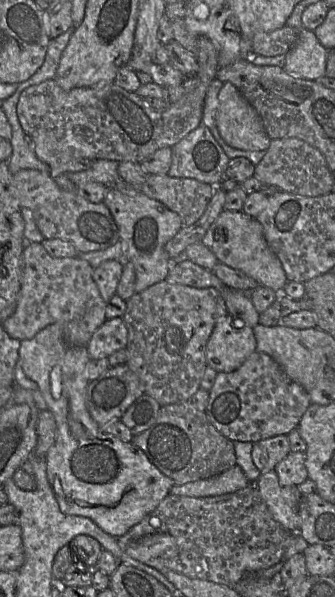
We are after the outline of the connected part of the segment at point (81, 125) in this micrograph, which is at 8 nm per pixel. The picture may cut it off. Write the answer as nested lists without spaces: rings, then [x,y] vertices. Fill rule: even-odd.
[[[198,36],[197,61],[197,73],[183,83],[184,95],[177,102],[168,104],[163,110],[152,109],[140,95],[123,89],[115,82],[105,86],[64,90],[55,79],[50,79],[32,85],[21,93],[17,104],[18,118],[25,133],[34,143],[37,157],[52,170],[58,170],[62,165],[81,158],[140,163],[157,150],[174,146],[202,124],[207,91],[219,69],[218,51],[206,36]]]

